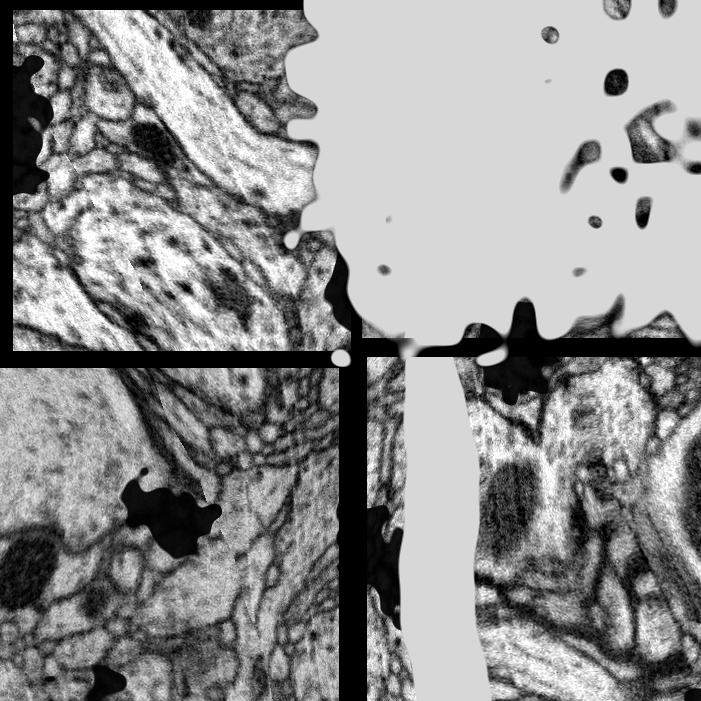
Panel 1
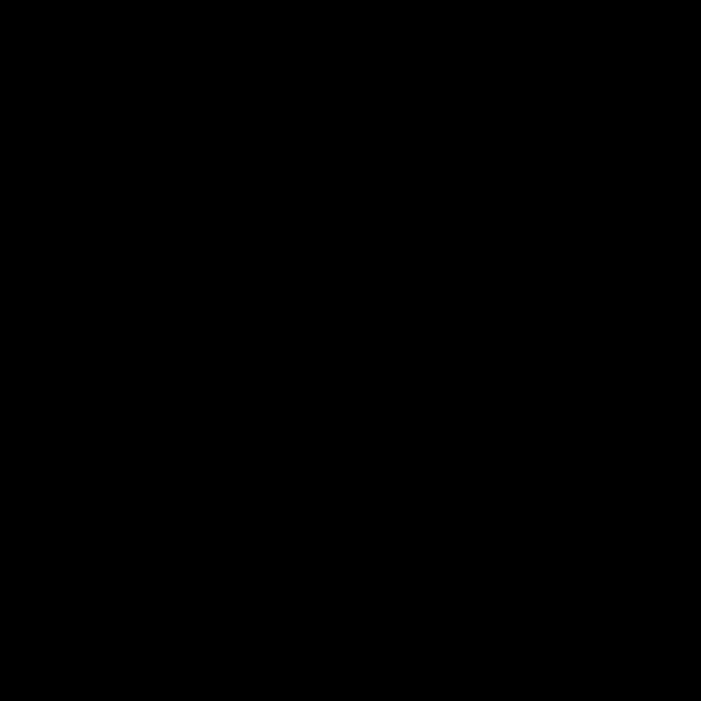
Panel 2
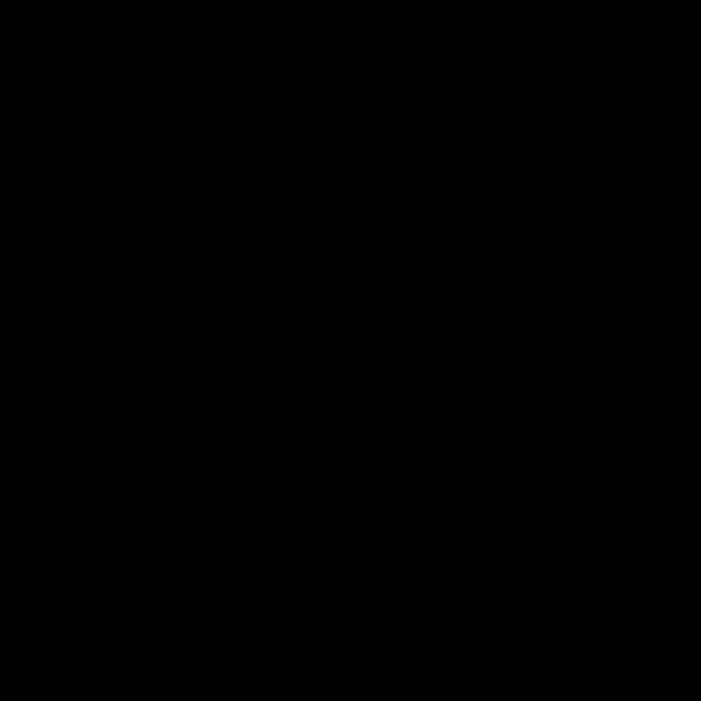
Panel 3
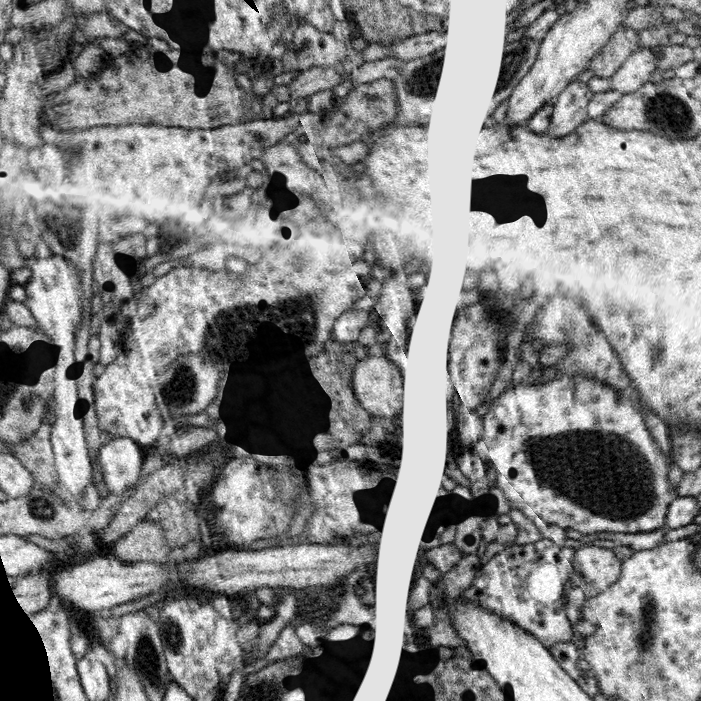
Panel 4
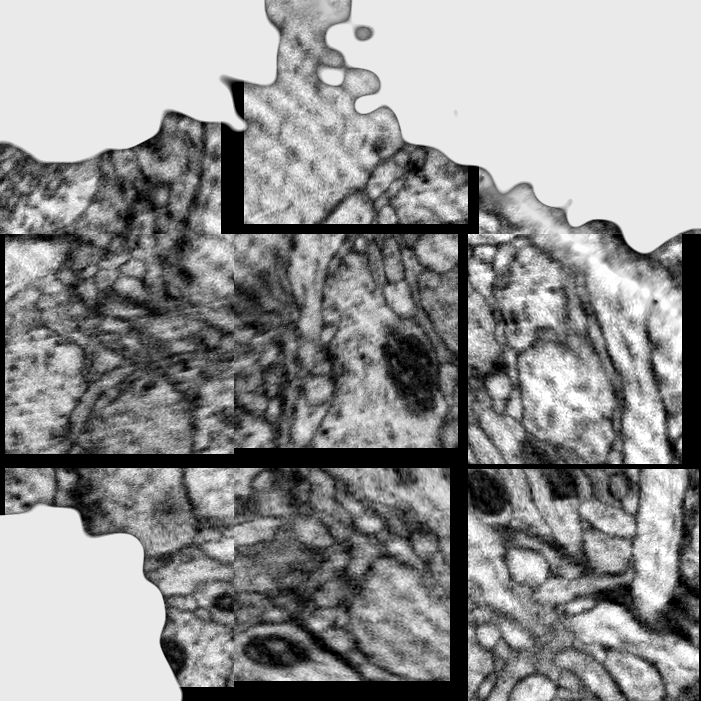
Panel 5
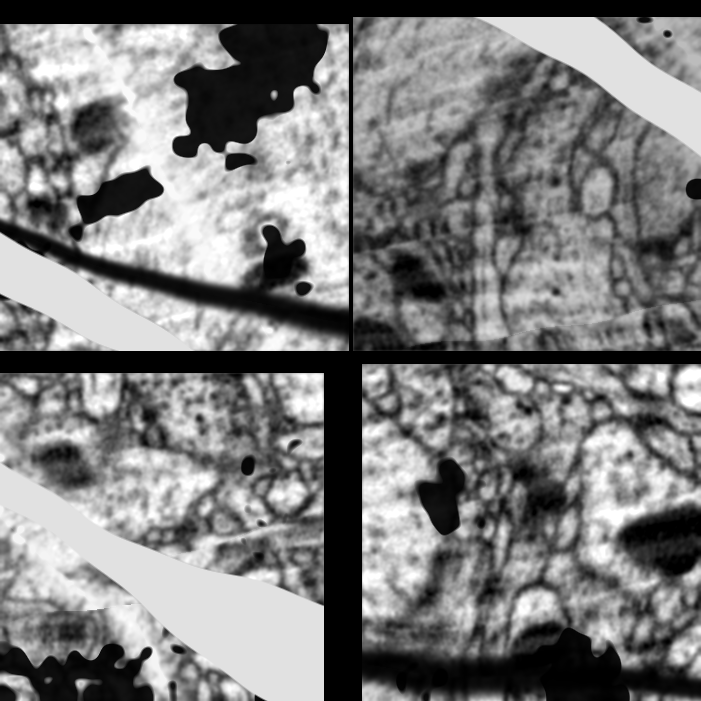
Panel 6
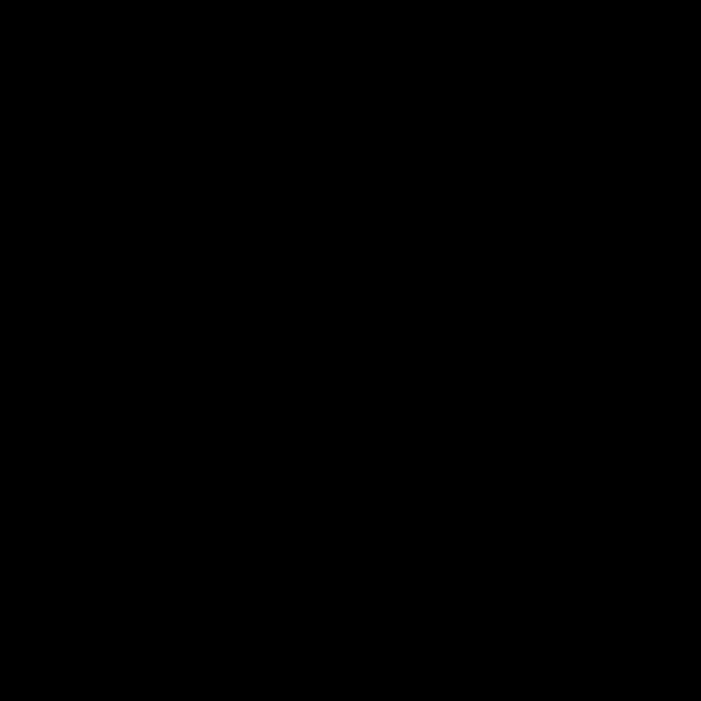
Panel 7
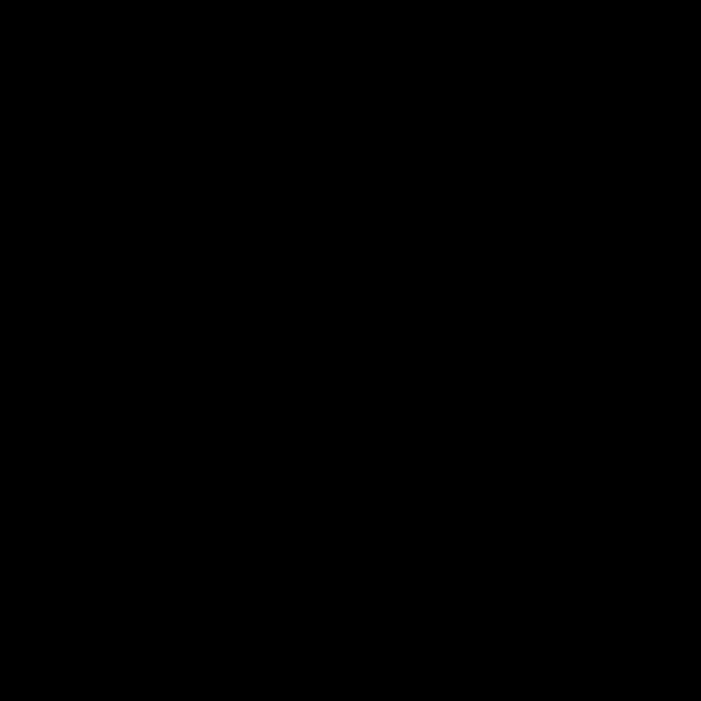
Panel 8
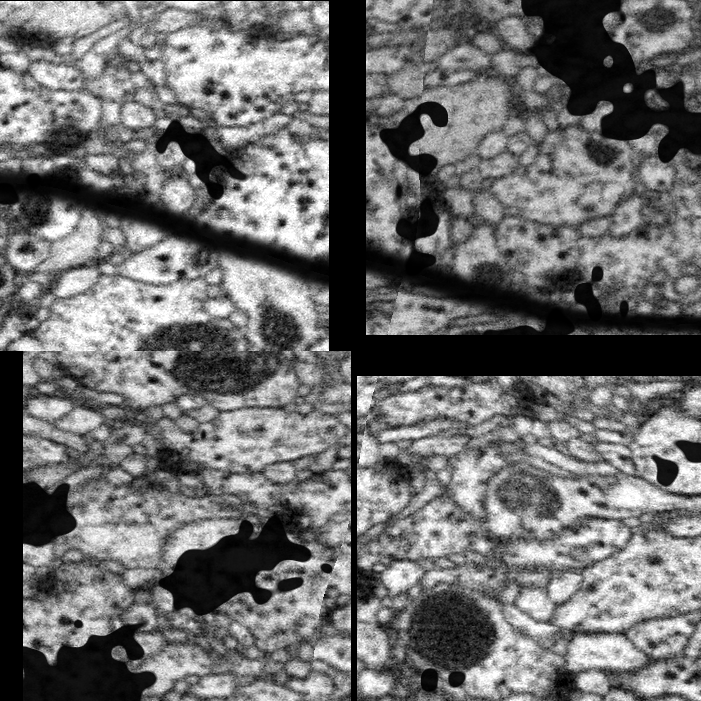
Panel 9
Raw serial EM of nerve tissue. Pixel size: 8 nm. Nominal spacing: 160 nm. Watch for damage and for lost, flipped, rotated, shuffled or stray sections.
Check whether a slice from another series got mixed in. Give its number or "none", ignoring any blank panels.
9

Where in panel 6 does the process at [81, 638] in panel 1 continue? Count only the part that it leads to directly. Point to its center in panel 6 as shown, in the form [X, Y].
[10, 166]

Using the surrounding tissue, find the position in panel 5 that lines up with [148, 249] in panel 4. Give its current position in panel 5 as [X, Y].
[302, 478]

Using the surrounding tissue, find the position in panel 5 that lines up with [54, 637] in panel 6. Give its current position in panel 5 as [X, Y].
[555, 495]

